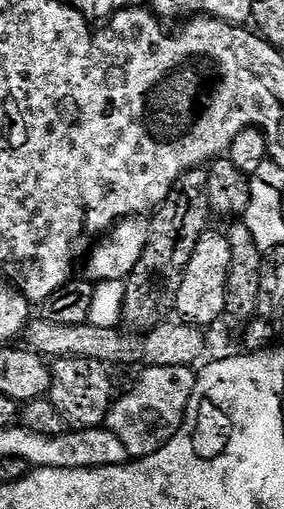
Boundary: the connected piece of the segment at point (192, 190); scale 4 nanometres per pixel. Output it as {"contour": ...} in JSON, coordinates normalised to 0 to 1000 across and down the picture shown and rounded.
{"contour":[[[708,328],[655,336],[620,354],[563,409],[546,413],[528,434],[514,493],[500,497],[486,525],[472,525],[472,532],[437,552],[444,580],[430,631],[454,648],[518,650],[595,629],[620,605],[627,564],[641,564],[669,501],[683,501],[697,470],[736,448],[732,426],[732,334]]]}

